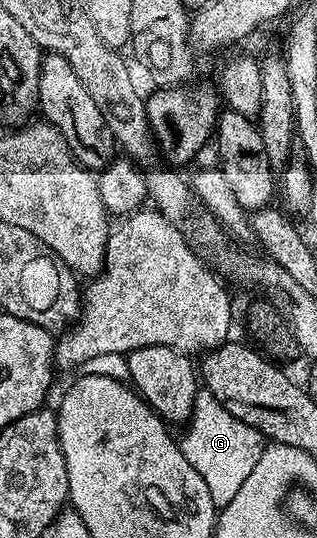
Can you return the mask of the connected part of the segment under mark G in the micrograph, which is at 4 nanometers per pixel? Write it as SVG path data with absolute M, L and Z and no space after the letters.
M200 391L194 400L194 410L190 420L185 422L186 434L180 437L184 451L184 459L200 471L200 479L208 483L208 491L212 495L212 503L221 507L232 503L233 497L240 491L240 486L252 475L252 467L256 467L256 459L260 459L264 448L264 438L248 423L236 419L216 399L216 395Z

